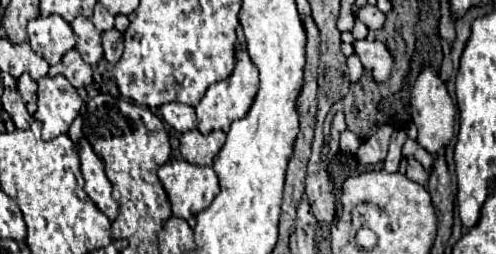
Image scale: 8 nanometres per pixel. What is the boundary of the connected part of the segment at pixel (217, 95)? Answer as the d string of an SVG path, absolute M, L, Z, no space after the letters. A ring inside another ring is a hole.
M238 51L236 53L236 69L234 73L224 79L224 81L218 81L216 85L210 85L206 95L202 97L202 101L196 105L196 115L198 115L198 131L202 135L208 135L216 129L220 131L228 131L230 129L230 123L236 121L236 119L242 119L250 105L254 103L254 97L256 97L256 91L258 91L258 79L256 79L256 67L252 67L252 61L248 59L246 51Z

